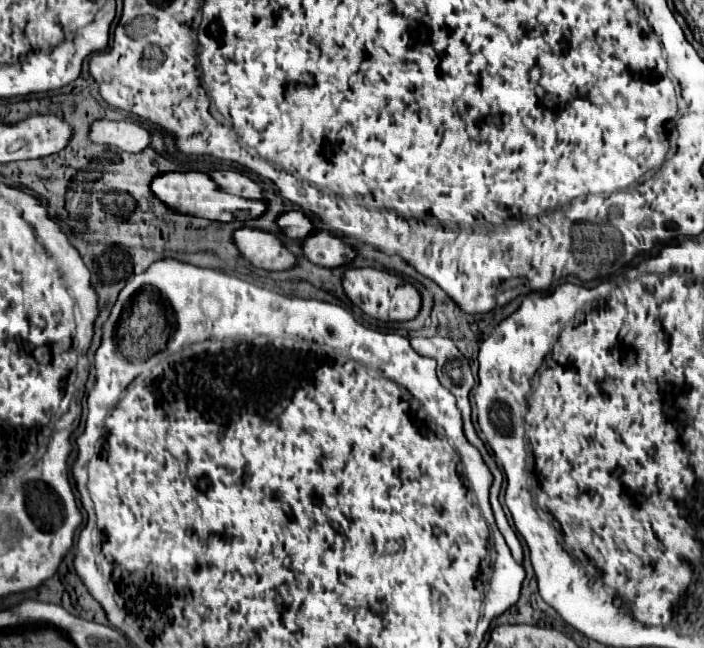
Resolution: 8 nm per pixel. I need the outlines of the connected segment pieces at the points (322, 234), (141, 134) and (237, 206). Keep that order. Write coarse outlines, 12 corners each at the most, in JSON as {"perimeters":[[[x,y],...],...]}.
{"perimeters":[[[329,231],[303,239],[311,263],[327,269],[357,257],[351,245]],[[95,121],[91,141],[139,153],[151,133],[133,121]],[[163,173],[171,209],[223,223],[259,219],[265,201],[221,191],[205,173]]]}

